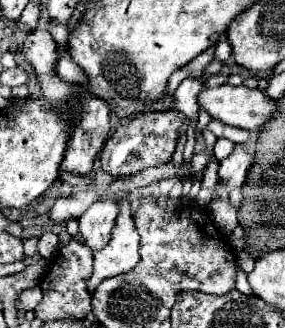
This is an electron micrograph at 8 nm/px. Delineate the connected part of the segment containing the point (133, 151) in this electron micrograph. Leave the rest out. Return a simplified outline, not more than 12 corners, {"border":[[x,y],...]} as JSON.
{"border":[[178,111],[138,115],[100,151],[112,177],[168,163]]}

